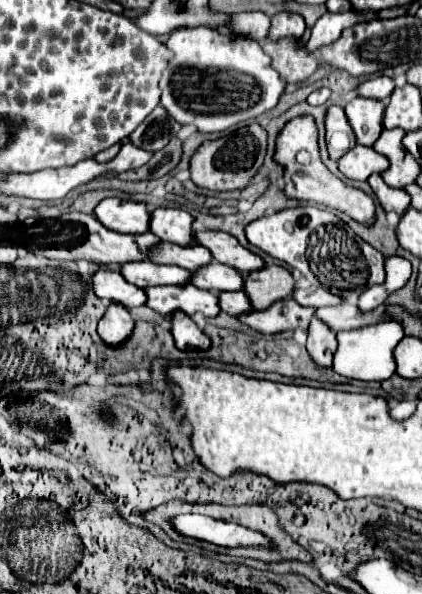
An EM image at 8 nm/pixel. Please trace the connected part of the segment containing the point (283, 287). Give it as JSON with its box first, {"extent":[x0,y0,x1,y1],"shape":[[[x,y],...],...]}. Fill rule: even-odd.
{"extent":[245,265,295,311],"shape":[[[279,265],[263,267],[247,275],[245,293],[251,299],[255,311],[263,311],[273,303],[291,297],[293,291],[295,291],[295,277],[285,267]]]}

